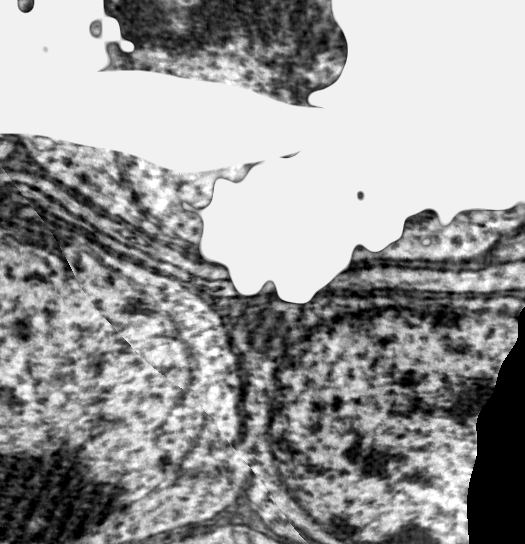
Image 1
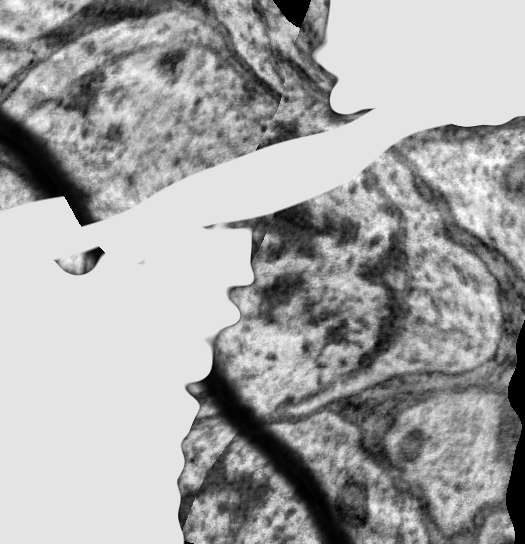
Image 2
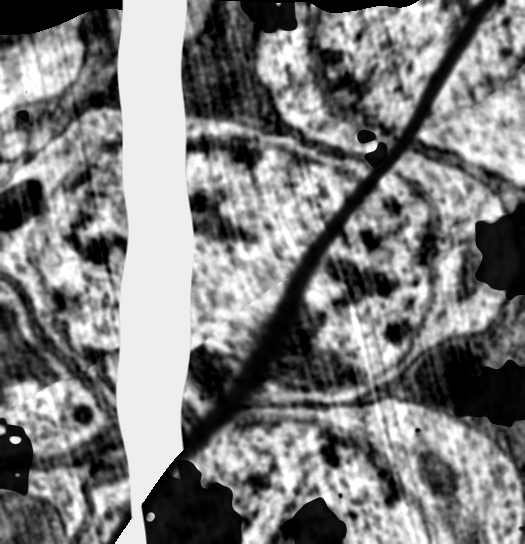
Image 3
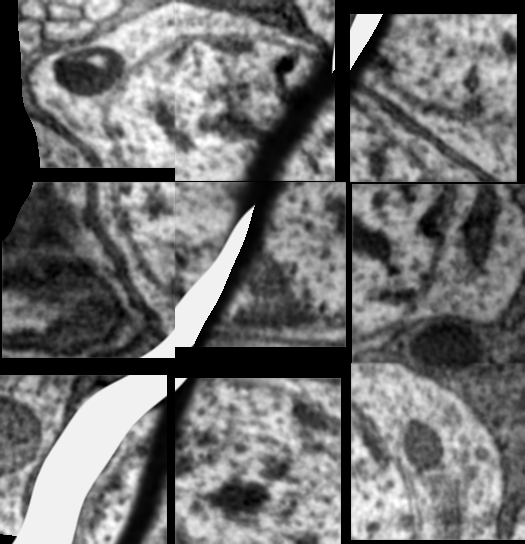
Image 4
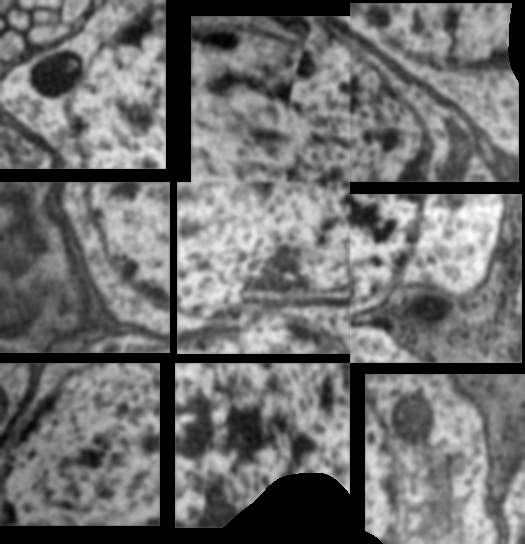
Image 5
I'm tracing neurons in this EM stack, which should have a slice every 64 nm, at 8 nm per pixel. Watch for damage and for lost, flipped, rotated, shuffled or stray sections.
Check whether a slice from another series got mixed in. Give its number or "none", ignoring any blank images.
1

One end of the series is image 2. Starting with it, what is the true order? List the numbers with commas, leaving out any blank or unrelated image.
2, 5, 4, 3

